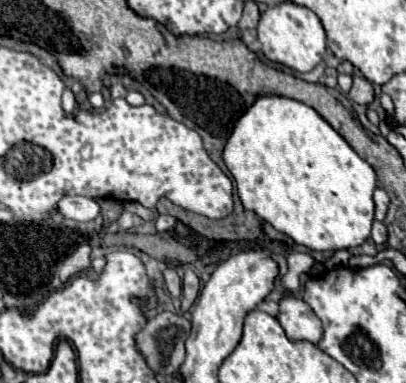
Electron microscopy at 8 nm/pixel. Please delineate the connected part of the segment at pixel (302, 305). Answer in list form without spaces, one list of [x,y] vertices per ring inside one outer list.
[[[286,294],[278,304],[278,322],[290,340],[308,340],[316,344],[322,338],[322,322],[302,298]]]

